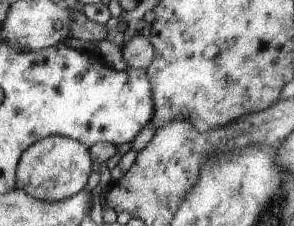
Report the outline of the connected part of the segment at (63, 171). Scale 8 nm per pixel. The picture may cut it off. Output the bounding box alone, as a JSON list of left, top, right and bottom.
[16,136,92,202]

